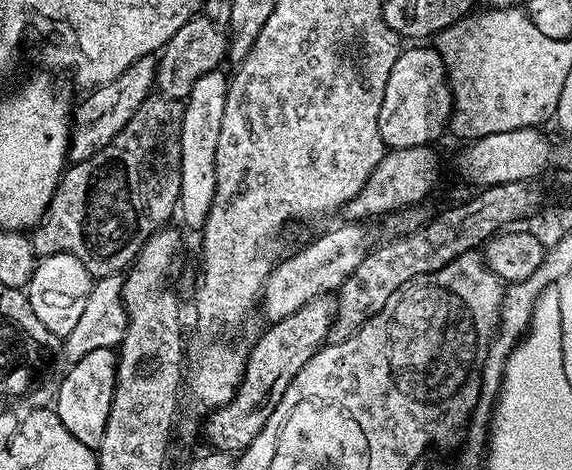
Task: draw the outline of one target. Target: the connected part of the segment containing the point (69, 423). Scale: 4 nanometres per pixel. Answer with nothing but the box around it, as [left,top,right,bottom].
[53,348,118,449]

